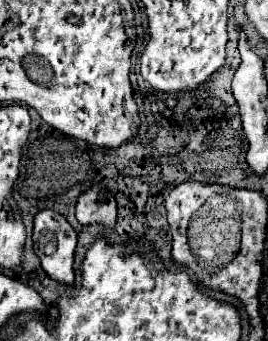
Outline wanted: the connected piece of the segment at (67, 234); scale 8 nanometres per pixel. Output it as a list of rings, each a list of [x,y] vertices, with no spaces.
[[[38,212],[34,218],[34,252],[42,260],[44,272],[66,286],[74,286],[74,252],[78,236],[74,228],[54,212]]]

